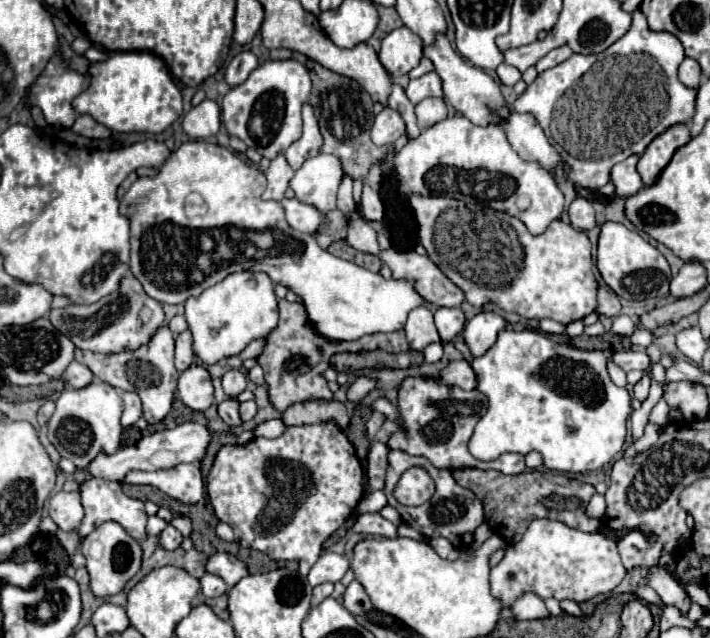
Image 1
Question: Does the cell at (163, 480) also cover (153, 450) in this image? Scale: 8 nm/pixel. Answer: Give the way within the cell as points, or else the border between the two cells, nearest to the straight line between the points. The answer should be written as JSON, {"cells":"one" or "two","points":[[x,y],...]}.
{"cells":"two","points":[[123,482],[125,475],[127,475],[129,471],[141,470],[151,472],[160,471],[161,469],[172,469],[177,465],[185,463],[200,464]]}

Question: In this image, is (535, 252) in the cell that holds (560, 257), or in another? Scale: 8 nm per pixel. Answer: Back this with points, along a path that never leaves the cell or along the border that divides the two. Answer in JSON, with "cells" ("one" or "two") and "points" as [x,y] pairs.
{"cells":"one","points":[[535,257]]}

